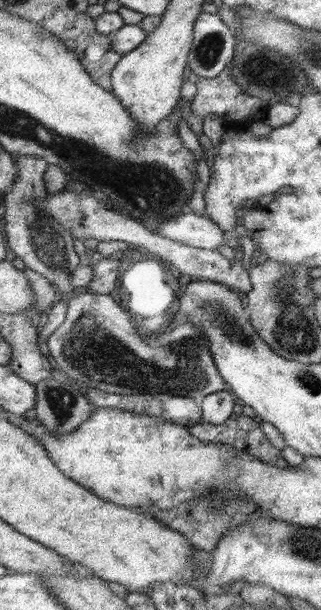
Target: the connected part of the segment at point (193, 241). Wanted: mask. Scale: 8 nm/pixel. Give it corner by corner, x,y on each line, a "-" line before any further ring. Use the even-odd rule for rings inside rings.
194,212
177,215
172,220
158,224
154,230
163,238
196,249
216,250
224,239
223,231
216,223

